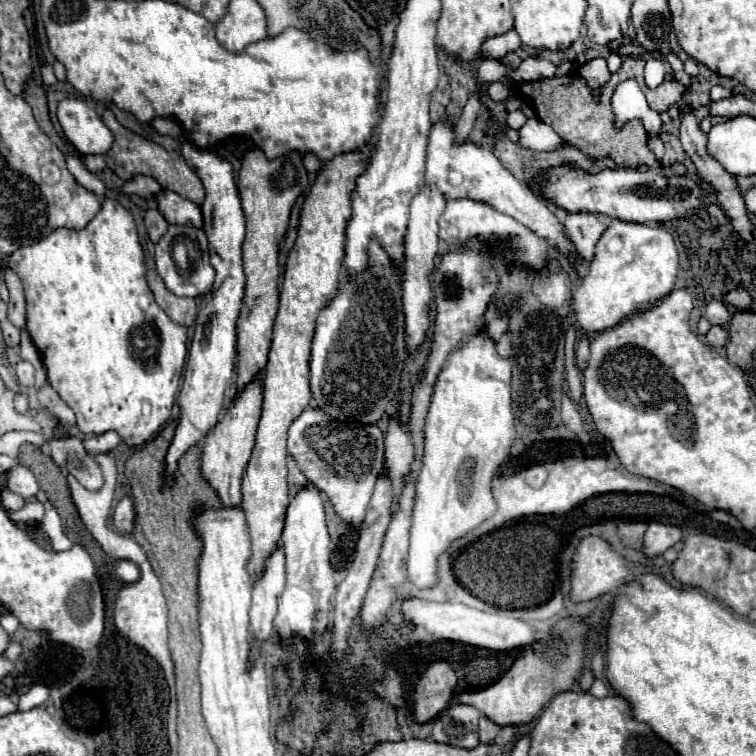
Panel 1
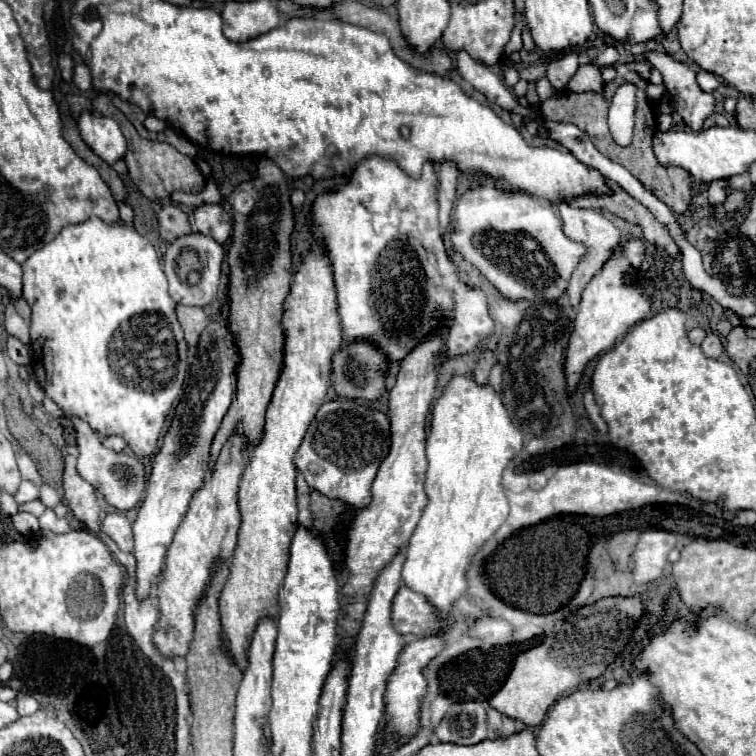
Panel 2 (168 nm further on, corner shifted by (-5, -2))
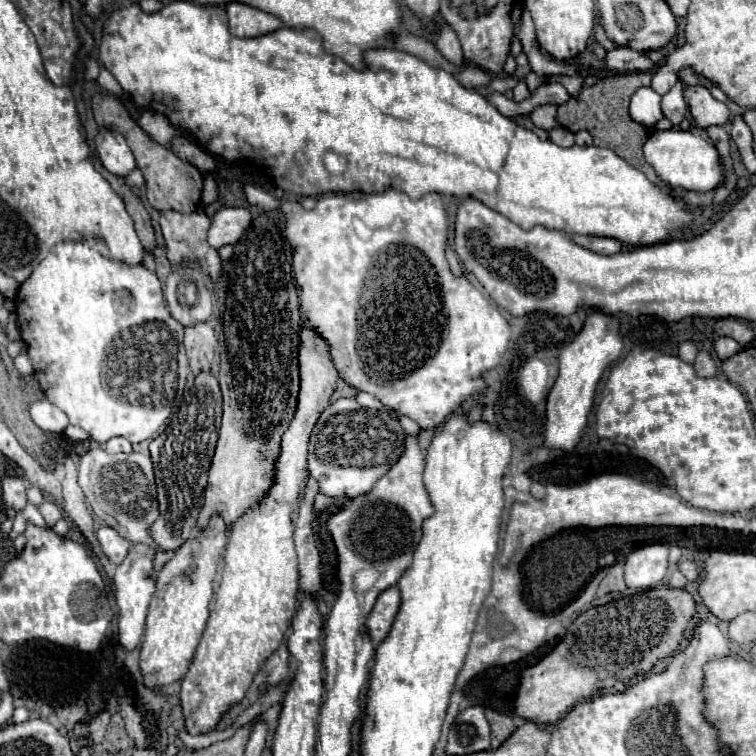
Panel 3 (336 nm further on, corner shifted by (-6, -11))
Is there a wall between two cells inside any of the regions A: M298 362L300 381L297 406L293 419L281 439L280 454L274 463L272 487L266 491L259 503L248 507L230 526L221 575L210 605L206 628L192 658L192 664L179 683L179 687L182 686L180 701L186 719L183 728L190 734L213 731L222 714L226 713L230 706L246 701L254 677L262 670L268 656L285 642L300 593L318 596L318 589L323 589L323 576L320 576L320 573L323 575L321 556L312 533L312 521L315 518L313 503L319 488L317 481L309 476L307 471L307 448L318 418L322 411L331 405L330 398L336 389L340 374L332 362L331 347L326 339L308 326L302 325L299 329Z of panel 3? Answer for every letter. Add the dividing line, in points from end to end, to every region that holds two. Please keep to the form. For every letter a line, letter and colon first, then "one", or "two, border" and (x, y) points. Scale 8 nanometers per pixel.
A: two, border (309, 476), (299, 504), (292, 534), (298, 564), (298, 590), (300, 592)

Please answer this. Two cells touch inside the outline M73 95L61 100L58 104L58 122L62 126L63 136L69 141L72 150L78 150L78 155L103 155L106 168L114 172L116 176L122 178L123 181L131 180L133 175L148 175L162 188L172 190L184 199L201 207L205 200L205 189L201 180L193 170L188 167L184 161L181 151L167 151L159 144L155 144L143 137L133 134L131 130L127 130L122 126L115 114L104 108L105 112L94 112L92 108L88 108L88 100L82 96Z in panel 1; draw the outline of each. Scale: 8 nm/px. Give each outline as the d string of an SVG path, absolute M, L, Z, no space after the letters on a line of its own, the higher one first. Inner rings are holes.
M73 95L58 104L58 122L63 136L69 141L72 150L78 155L103 155L112 147L113 137L101 120L101 114L88 108L88 100Z
M108 107L104 109L105 112L101 112L101 120L103 120L104 125L107 126L113 137L112 147L103 154L106 168L112 170L123 181L131 180L133 175L148 175L154 178L162 188L172 190L182 198L188 199L196 206L201 207L205 200L204 186L199 176L184 161L181 151L167 151L159 144L133 134L131 130L127 130L117 121L115 114Z

